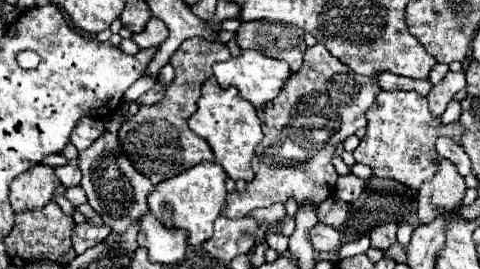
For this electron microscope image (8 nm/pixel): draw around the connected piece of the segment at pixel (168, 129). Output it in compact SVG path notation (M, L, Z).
M189 38L179 48L191 48L191 50L177 50L175 56L171 58L177 78L165 90L163 100L155 106L141 106L139 112L127 124L123 124L123 128L119 130L119 142L121 142L123 152L133 162L133 166L141 174L145 174L153 184L173 178L203 160L213 162L211 148L207 146L207 142L203 138L195 136L189 130L187 120L197 110L201 84L211 74L213 64L219 60L229 60L231 54L225 44L207 42L203 38Z

